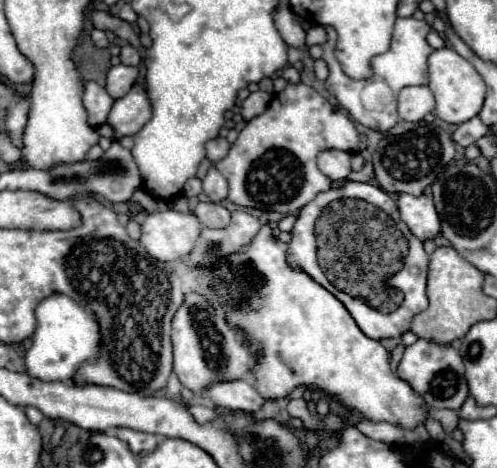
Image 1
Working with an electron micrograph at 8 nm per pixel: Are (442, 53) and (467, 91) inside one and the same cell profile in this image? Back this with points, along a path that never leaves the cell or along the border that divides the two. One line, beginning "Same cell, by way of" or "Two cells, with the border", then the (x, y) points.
Same cell, by way of (452, 72)

